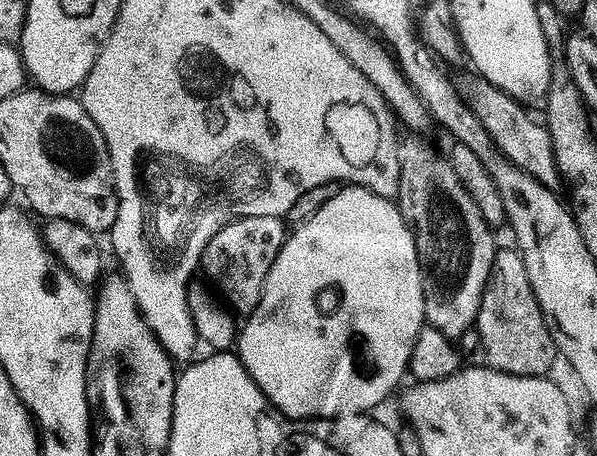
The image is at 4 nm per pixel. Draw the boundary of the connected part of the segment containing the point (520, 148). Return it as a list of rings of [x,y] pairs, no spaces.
[[[473,75],[470,79],[467,100],[471,112],[479,119],[479,123],[483,123],[489,137],[510,163],[531,175],[539,183],[543,183],[548,189],[556,190],[557,184],[562,184],[563,178],[557,169],[555,147],[549,130],[529,114],[532,112],[526,106],[514,97],[508,97],[504,91],[495,88],[480,75]]]

